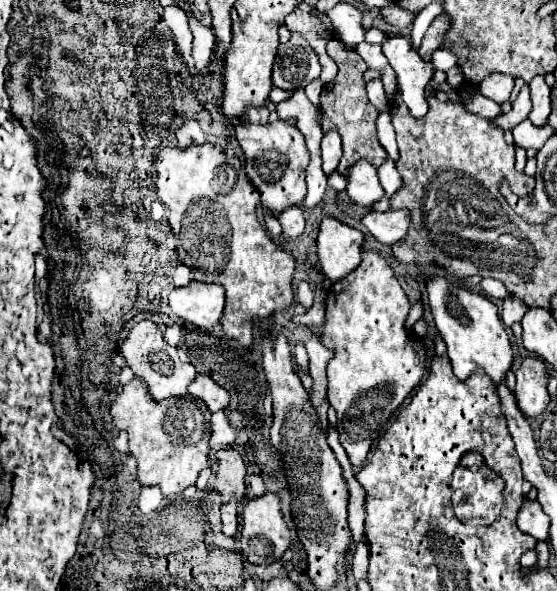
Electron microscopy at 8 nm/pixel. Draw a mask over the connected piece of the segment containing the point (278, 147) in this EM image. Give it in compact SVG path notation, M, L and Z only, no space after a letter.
M274 121L270 125L238 125L236 139L246 157L246 175L250 183L260 191L260 201L266 211L274 217L292 205L302 205L306 197L304 171L308 167L308 149L304 145L302 133L288 125L286 121Z

